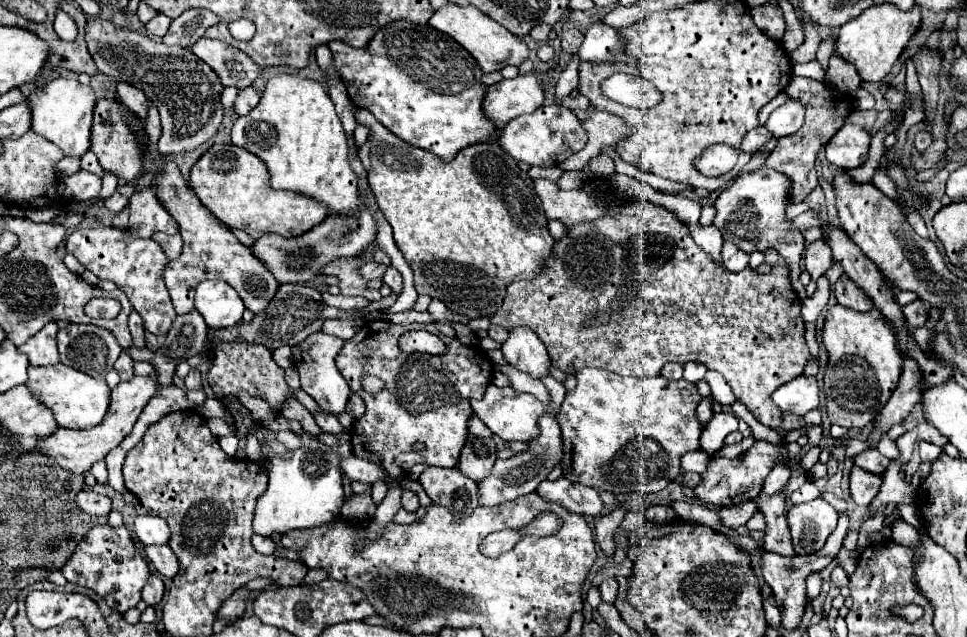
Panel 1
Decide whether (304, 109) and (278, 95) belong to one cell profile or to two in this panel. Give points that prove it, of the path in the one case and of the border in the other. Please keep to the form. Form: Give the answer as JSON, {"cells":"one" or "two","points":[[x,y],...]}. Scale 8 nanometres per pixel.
{"cells":"one","points":[[290,105]]}

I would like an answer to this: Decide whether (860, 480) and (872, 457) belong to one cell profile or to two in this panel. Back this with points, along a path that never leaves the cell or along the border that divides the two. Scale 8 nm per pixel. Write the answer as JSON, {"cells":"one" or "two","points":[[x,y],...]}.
{"cells":"two","points":[[854,465],[858,465],[859,467],[861,467],[861,469],[864,469],[869,473],[874,473],[875,475],[883,476]]}

